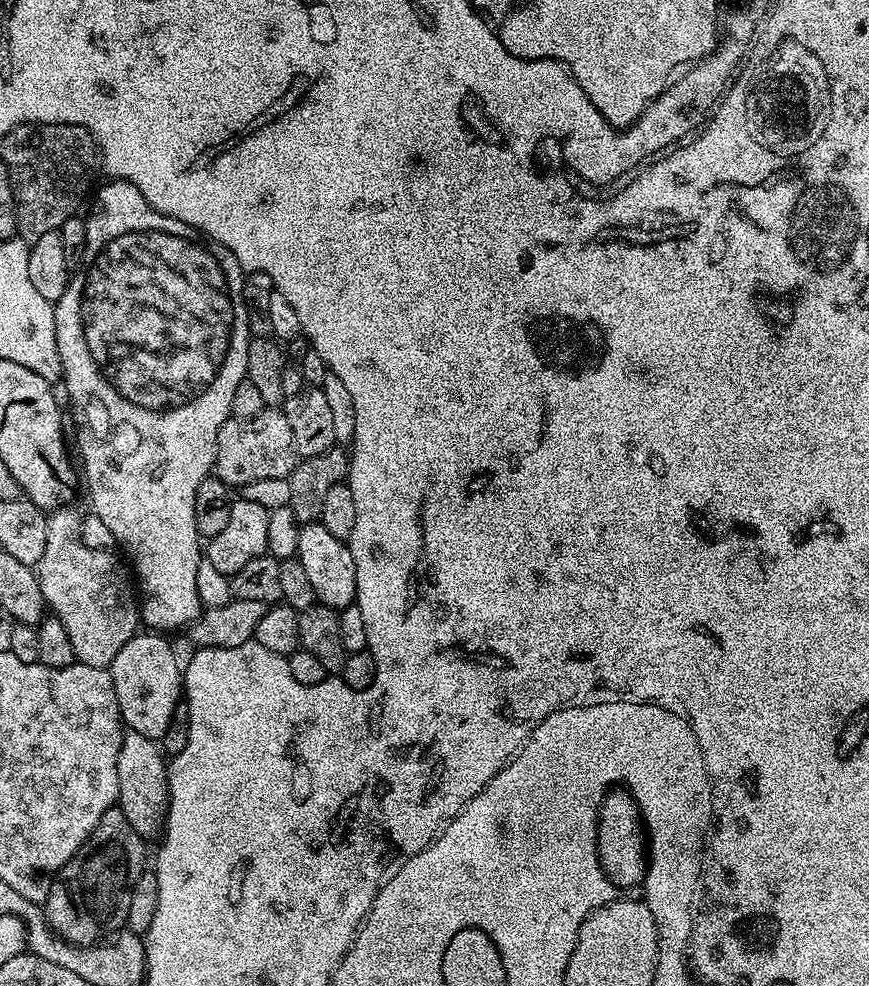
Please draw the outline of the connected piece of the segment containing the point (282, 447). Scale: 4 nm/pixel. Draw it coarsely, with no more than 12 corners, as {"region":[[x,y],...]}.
{"region":[[276,406],[218,430],[214,475],[287,480],[296,430]]}

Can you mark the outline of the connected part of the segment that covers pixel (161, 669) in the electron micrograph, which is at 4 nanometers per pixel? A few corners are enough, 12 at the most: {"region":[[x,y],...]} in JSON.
{"region":[[137,634],[111,666],[120,719],[159,741],[182,702],[182,664]]}

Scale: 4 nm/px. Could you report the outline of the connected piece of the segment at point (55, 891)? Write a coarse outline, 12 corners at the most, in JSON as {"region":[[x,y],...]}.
{"region":[[118,806],[98,818],[42,905],[69,944],[127,925],[144,844]]}

